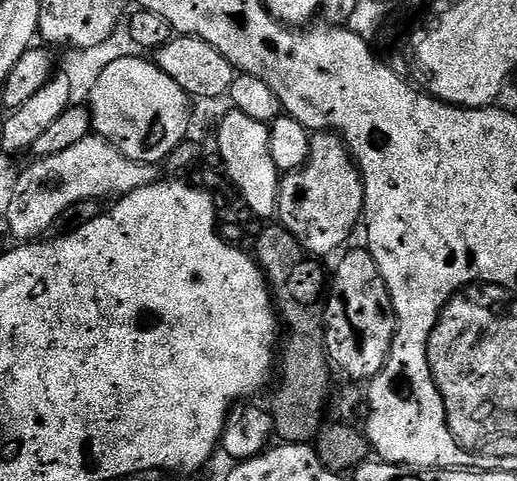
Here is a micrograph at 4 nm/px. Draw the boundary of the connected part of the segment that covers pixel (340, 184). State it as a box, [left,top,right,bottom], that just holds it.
[276,133,364,257]

